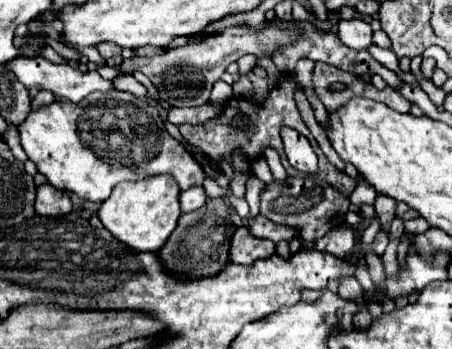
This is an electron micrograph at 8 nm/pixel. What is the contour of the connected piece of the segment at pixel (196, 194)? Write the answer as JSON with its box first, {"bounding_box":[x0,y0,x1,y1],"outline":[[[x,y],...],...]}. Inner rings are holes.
{"bounding_box":[179,186,207,214],"outline":[[[201,186],[199,188],[189,188],[185,194],[179,196],[181,212],[187,214],[187,212],[193,212],[193,210],[201,208],[205,204],[205,198],[207,198],[207,194],[205,194],[205,190]]]}

